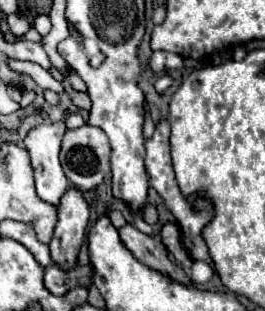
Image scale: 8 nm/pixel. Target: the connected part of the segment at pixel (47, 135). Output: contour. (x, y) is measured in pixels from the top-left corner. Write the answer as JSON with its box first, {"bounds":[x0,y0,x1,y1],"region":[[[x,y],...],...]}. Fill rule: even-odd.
{"bounds":[23,124,69,204],"region":[[[41,124],[33,128],[23,140],[25,148],[31,154],[37,194],[49,204],[57,204],[57,200],[69,188],[69,180],[59,162],[63,134],[65,124]]]}

